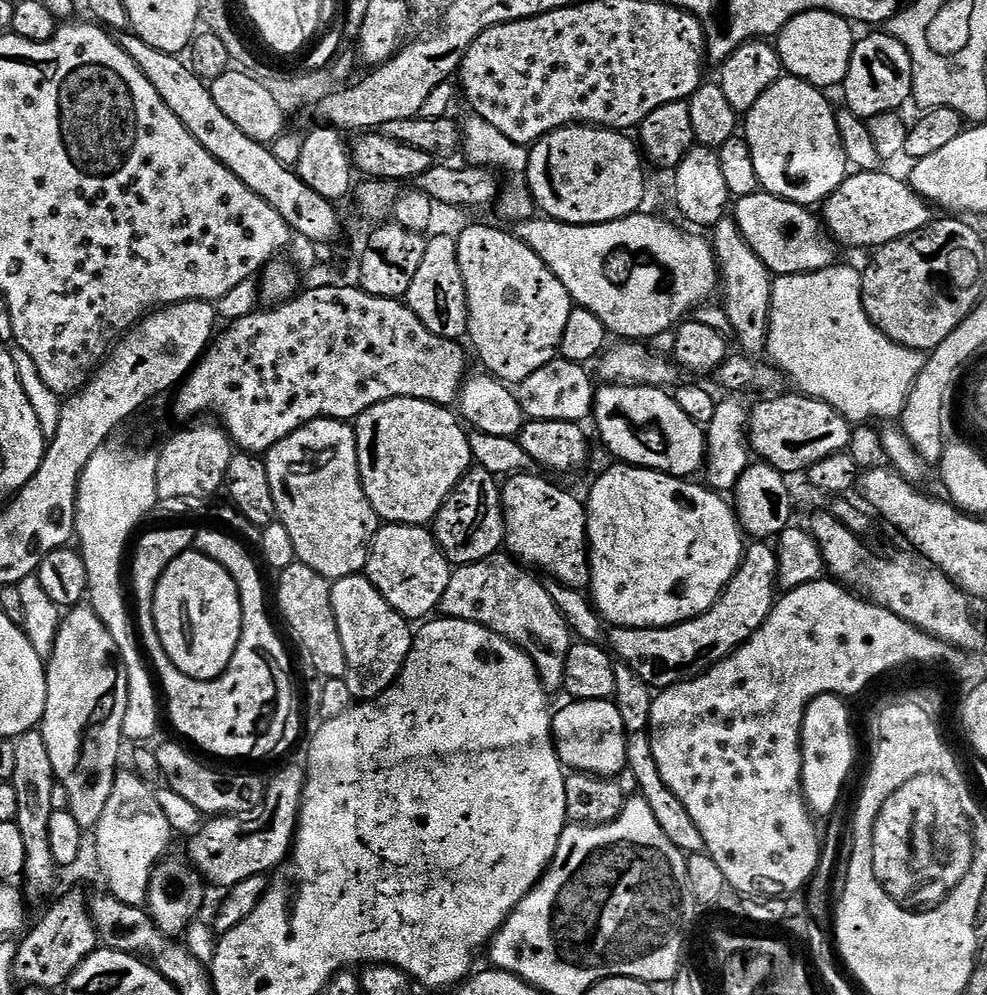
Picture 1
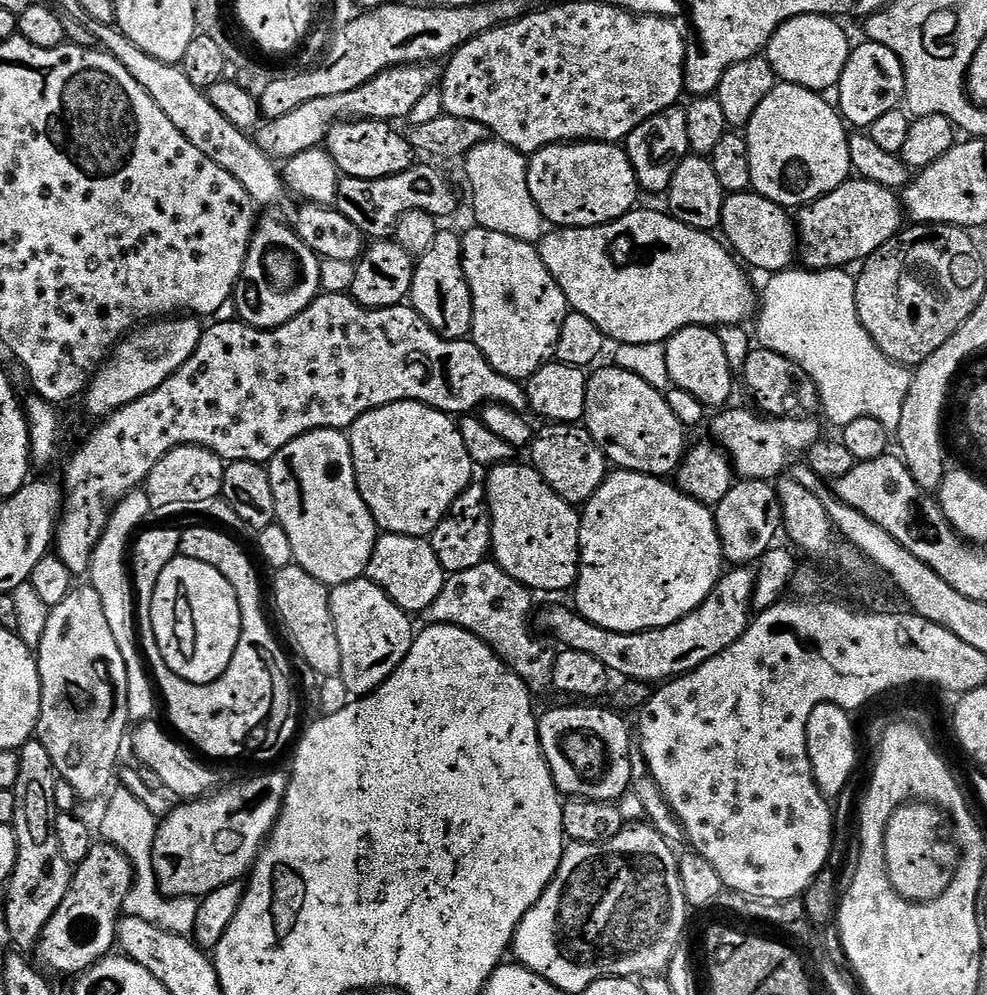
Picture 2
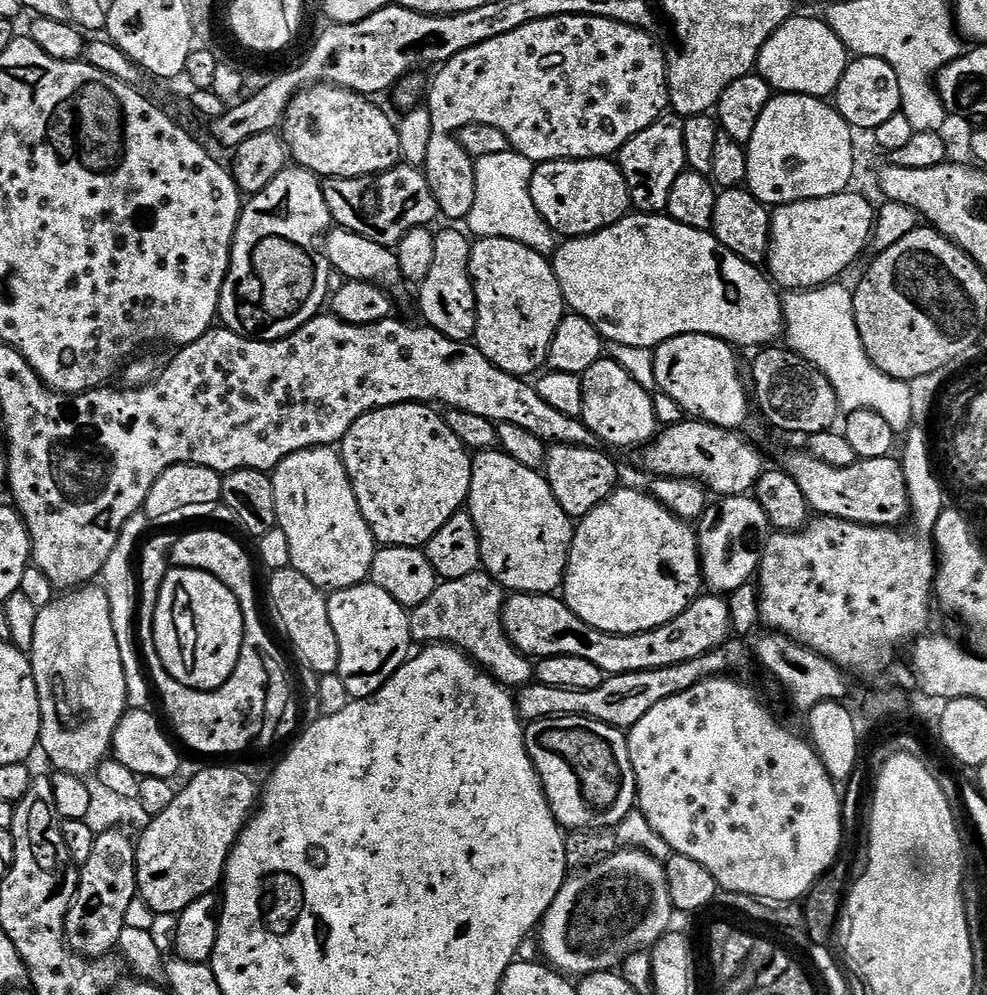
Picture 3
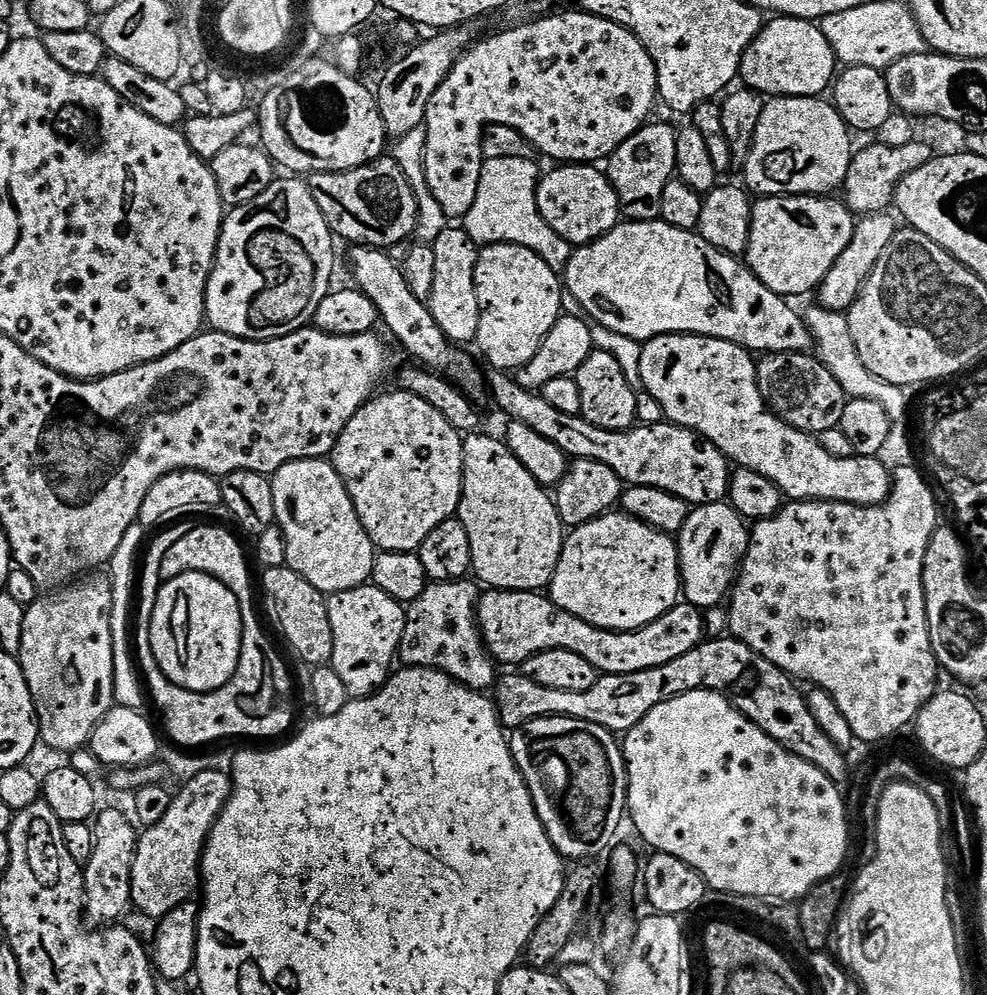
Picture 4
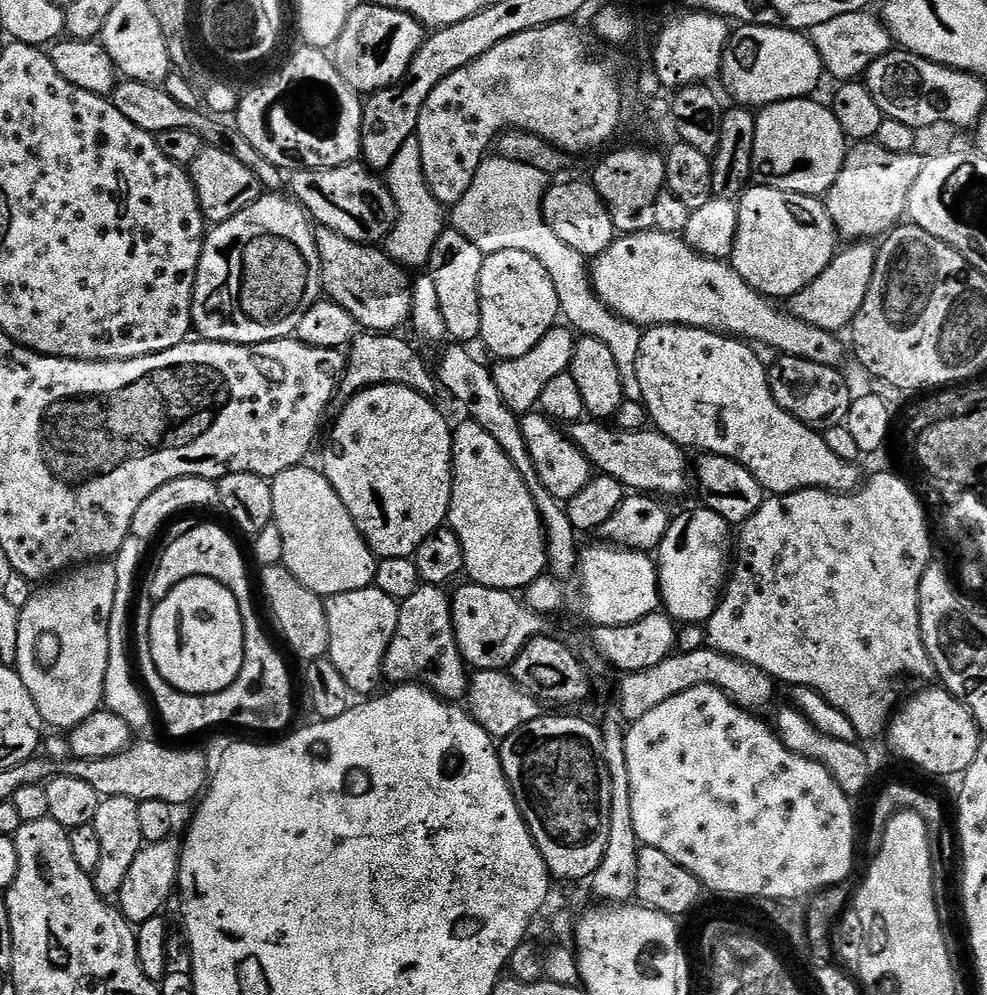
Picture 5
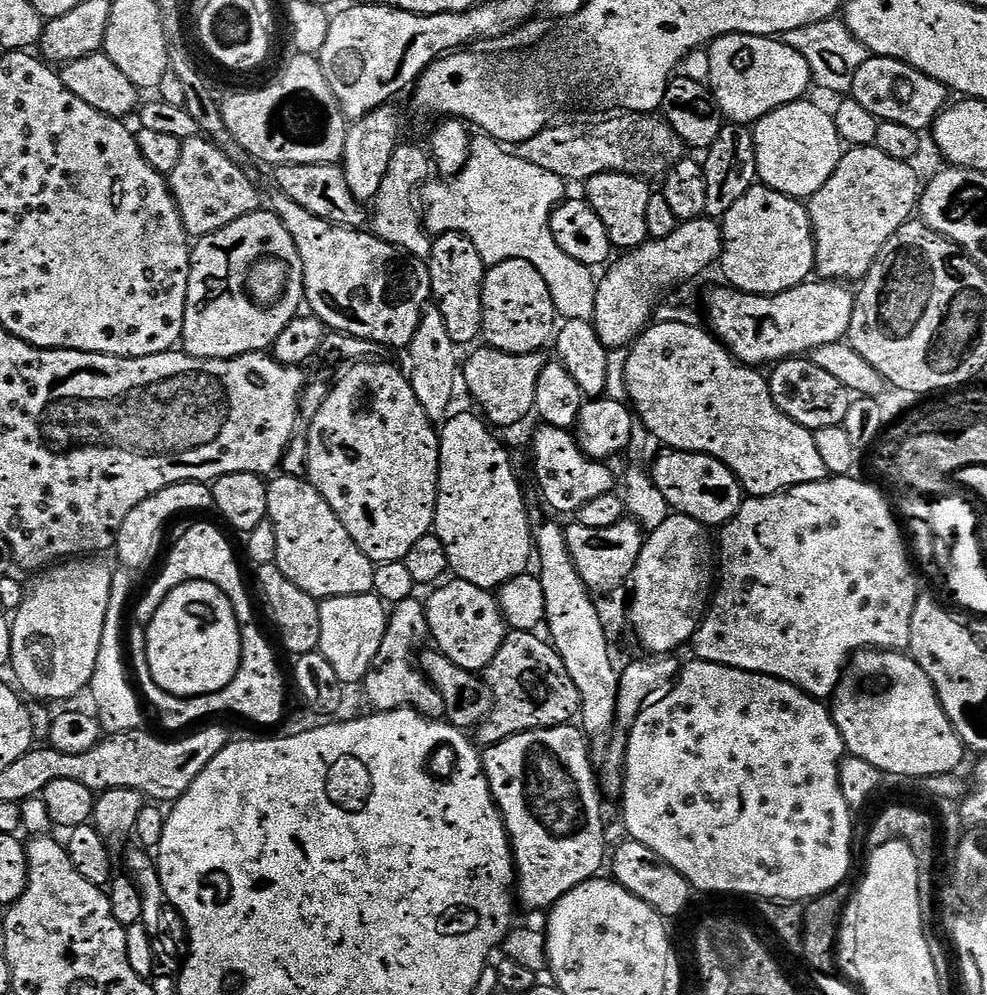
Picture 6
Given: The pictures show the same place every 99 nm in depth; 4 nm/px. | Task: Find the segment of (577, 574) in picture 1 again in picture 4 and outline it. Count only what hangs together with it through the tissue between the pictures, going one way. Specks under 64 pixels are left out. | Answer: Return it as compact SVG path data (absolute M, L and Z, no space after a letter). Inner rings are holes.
M480 435L463 437L464 493L458 513L470 537L472 572L481 585L492 590L540 592L551 585L566 539L556 501L514 458L503 439Z

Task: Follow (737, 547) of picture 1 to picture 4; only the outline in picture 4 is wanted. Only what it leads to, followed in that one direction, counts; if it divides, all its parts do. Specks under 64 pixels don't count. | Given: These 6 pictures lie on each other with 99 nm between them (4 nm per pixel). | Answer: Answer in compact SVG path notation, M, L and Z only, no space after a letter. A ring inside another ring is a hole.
M613 510L592 520L586 530L569 535L550 585L550 599L562 610L611 632L633 632L666 614L681 603L680 552L669 533L651 528L646 522Z

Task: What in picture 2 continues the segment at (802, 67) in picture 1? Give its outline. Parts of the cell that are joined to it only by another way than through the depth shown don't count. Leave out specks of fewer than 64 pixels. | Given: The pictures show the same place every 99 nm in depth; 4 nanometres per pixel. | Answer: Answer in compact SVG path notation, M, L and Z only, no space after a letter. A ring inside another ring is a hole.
M795 16L778 26L766 49L766 58L777 81L821 94L827 93L827 88L835 89L842 78L850 51L848 36L840 24L843 23L830 16Z

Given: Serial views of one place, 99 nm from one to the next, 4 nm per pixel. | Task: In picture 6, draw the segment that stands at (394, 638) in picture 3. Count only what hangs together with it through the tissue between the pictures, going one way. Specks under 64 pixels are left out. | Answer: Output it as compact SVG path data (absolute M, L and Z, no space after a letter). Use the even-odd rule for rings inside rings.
M372 592L354 594L353 596L331 596L328 600L319 601L319 605L322 634L318 650L326 658L326 662L330 662L330 666L334 666L334 674L338 674L338 678L344 685L359 685L370 670L370 666L382 646L382 638L388 629L389 609L384 601Z

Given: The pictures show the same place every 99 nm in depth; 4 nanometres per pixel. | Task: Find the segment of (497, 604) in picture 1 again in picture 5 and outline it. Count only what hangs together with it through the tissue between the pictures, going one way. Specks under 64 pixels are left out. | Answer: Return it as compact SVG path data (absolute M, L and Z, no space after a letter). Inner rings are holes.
M421 583L420 588L414 590L414 594L410 594L410 598L399 601L399 605L398 624L394 630L394 636L390 638L390 646L384 655L383 679L389 680L387 683L392 686L422 684L445 702L460 702L463 696L465 699L470 688L470 676L466 671L462 654L456 645L456 635L452 625L452 601L449 593L443 587Z

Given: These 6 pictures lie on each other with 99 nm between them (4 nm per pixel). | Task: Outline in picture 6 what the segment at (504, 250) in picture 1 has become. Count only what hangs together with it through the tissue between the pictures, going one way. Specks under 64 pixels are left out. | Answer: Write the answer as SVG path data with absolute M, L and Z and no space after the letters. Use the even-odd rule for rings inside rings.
M507 260L491 265L484 274L482 322L482 336L487 347L515 356L540 352L558 328L558 313L542 274L525 260Z

